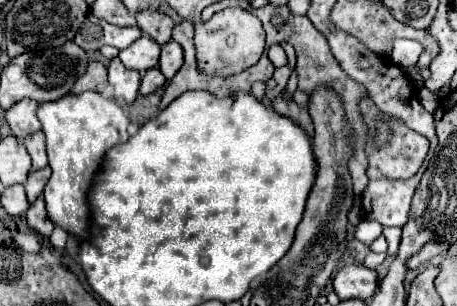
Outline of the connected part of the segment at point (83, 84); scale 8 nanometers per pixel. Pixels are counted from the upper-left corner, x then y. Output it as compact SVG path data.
M91 60L89 68L83 72L83 76L77 78L77 84L73 86L71 92L75 92L75 94L81 94L85 90L103 92L105 86L107 86L107 68L101 62Z

